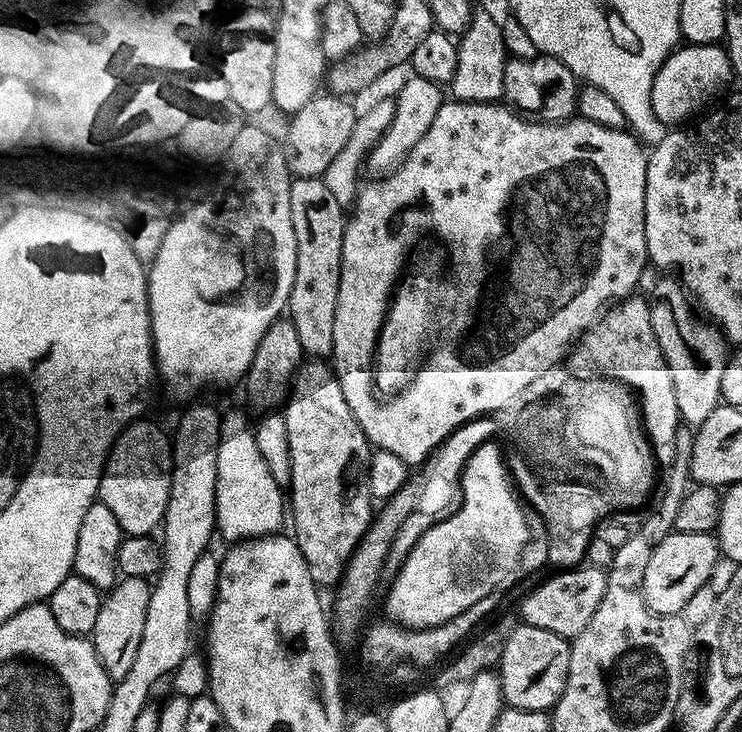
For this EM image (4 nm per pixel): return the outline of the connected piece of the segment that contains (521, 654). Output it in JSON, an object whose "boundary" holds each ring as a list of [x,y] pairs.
{"boundary":[[[520,622],[510,638],[506,640],[498,663],[498,675],[502,694],[507,707],[548,712],[562,698],[562,690],[566,686],[566,674],[570,674],[570,644],[565,637],[554,634],[550,630],[542,630],[538,626]]]}

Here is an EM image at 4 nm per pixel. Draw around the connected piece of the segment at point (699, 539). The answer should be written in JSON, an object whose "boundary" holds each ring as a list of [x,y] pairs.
{"boundary":[[[672,531],[658,546],[654,546],[654,555],[646,565],[646,578],[642,578],[642,592],[646,606],[663,616],[679,616],[684,607],[704,588],[704,583],[712,576],[716,568],[716,559],[722,553],[713,533],[686,534]]]}

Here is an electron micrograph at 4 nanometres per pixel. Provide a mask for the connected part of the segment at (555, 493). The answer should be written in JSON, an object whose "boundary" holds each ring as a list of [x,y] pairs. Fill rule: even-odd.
{"boundary":[[[555,481],[543,488],[536,484],[536,492],[528,492],[527,495],[536,496],[536,504],[531,511],[544,519],[544,528],[548,531],[548,560],[556,570],[571,570],[585,563],[587,548],[605,519],[604,508],[608,508],[608,500],[598,494],[595,483],[574,483]]]}

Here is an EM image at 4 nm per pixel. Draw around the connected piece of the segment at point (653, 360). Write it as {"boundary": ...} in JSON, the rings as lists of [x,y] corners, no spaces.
{"boundary":[[[633,294],[609,307],[584,333],[579,344],[592,352],[596,368],[604,368],[605,377],[627,385],[638,397],[643,432],[653,453],[671,454],[674,437],[678,435],[678,426],[682,421],[678,414],[678,402],[674,399],[674,378],[670,378],[670,370],[654,338],[654,326],[650,326],[648,300],[640,294]]]}

